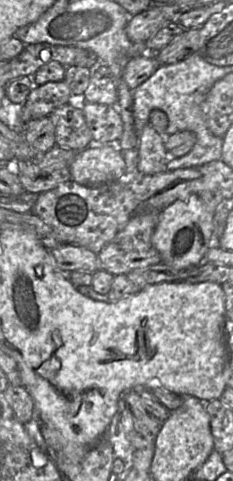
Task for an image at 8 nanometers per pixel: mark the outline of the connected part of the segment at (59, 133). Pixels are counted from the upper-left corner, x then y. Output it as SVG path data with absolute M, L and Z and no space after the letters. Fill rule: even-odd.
M65 104L49 115L55 127L56 145L75 151L89 147L93 142L82 109Z

